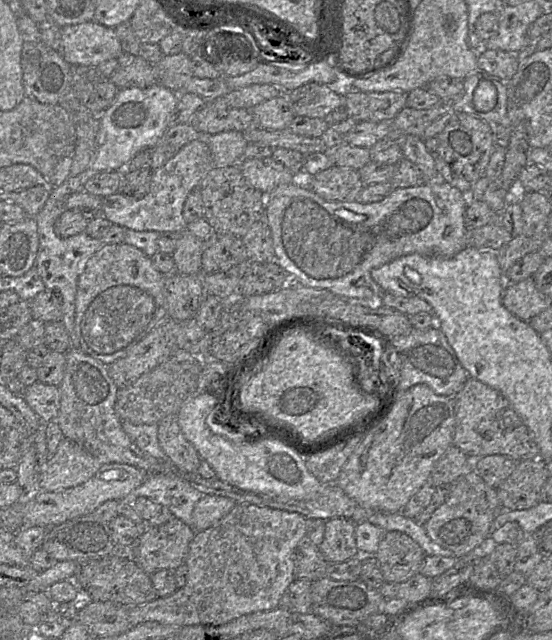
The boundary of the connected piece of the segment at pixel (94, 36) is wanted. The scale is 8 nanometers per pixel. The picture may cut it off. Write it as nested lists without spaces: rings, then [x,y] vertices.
[[[96,20],[61,26],[60,52],[71,65],[97,67],[122,53],[115,28]]]

